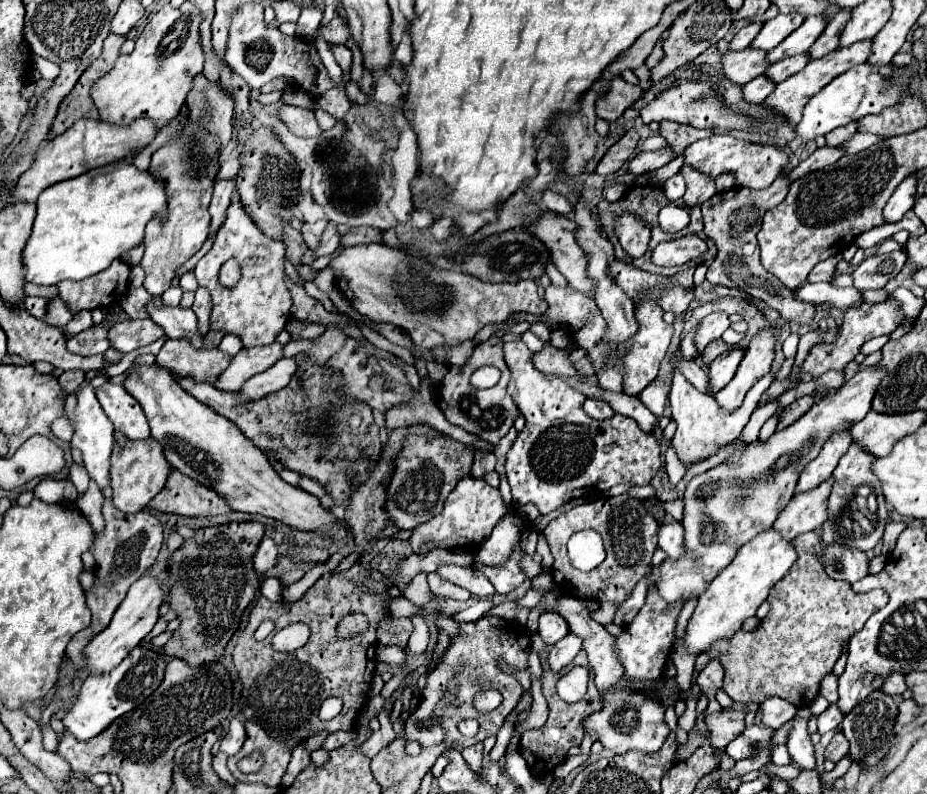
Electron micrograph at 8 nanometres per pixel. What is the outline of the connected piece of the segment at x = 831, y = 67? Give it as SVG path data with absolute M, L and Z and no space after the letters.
M859 41L855 45L849 45L849 47L841 47L833 53L829 53L827 57L821 57L821 59L813 59L807 63L807 67L803 71L799 71L797 75L791 75L789 79L781 81L777 85L777 89L763 101L765 105L773 107L777 113L785 115L789 119L789 125L797 125L801 121L801 115L803 115L803 107L807 105L807 101L819 93L831 79L835 79L837 75L845 73L847 69L851 69L853 65L859 65L859 63L865 63L867 61L867 53L871 53L871 41Z

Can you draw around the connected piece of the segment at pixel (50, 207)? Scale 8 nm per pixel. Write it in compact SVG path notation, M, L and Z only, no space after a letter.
M109 163L87 171L79 177L55 183L47 187L37 199L37 217L33 225L33 233L23 251L25 279L37 285L57 285L59 281L71 279L81 281L91 277L103 269L107 269L115 259L121 259L123 253L131 251L143 241L143 231L147 223L155 217L167 219L167 199L165 185L149 171L139 171L133 163Z

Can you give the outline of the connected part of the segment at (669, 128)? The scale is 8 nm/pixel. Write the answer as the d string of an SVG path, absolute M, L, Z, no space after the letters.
M663 121L661 123L661 135L667 139L667 143L671 145L677 155L682 154L687 145L695 143L695 139L705 139L705 137L711 137L713 133L715 133L713 129L699 131L691 125L683 125L677 121Z

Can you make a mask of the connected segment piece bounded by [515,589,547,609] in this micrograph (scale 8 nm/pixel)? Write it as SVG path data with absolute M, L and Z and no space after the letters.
M531 589L531 591L527 591L521 599L517 599L515 603L517 603L517 607L527 607L527 609L529 609L529 607L535 607L545 595L547 595L547 591L541 593L539 589Z

